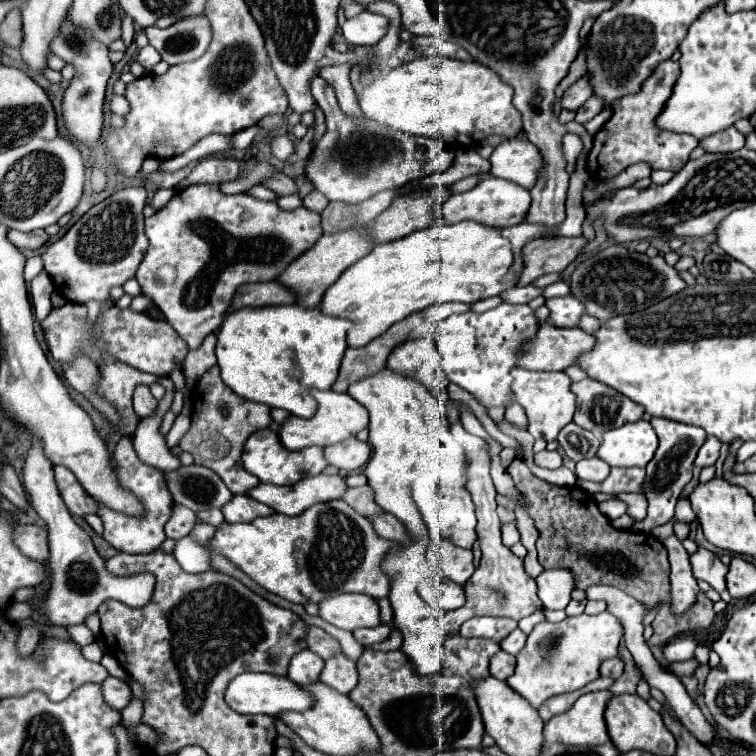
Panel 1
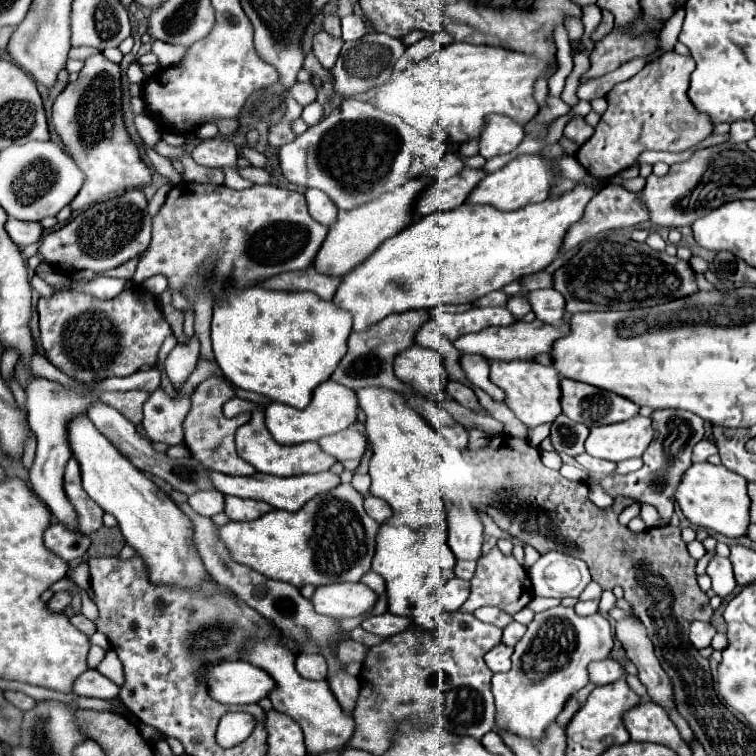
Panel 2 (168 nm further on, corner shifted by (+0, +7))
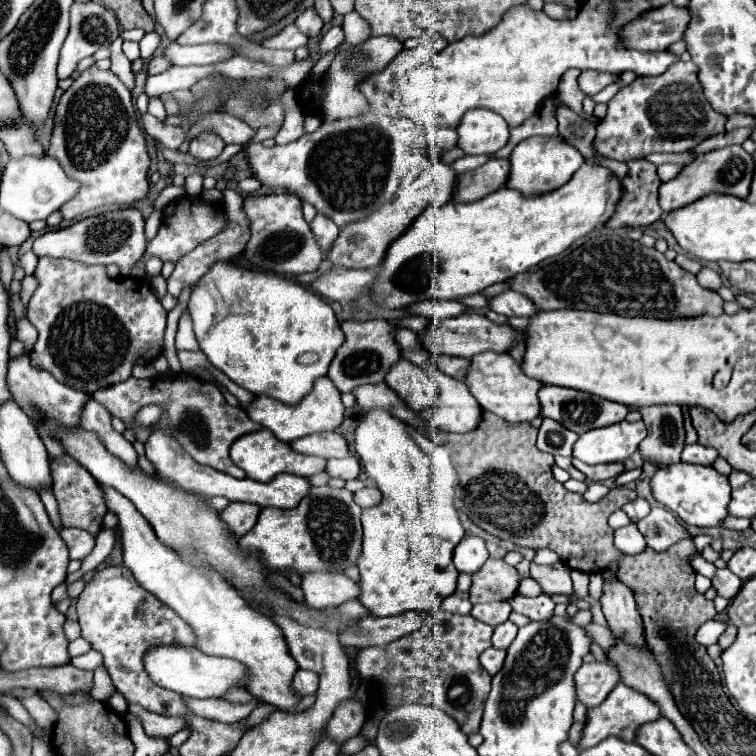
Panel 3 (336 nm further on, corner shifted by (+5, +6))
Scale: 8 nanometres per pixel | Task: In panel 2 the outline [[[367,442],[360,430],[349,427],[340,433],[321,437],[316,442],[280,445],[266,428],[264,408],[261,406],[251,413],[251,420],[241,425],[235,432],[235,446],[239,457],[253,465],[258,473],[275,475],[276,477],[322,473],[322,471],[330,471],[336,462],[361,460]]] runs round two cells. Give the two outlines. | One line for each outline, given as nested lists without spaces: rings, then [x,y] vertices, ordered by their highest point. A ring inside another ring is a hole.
[[[261,406],[251,413],[251,420],[241,425],[235,432],[235,446],[239,457],[253,465],[258,473],[276,477],[322,473],[322,471],[330,471],[336,463],[335,457],[325,453],[317,442],[280,445],[266,428],[264,408]]]
[[[343,429],[340,433],[321,437],[316,441],[328,455],[335,457],[336,462],[343,460],[361,460],[367,442],[358,429]]]

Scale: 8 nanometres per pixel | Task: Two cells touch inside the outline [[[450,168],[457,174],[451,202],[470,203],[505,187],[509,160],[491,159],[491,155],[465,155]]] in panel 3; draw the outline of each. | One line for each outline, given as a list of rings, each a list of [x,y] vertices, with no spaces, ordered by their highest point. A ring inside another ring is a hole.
[[[465,155],[463,158],[450,162],[450,168],[458,175],[480,168],[489,159],[491,159],[491,155]]]
[[[489,159],[480,168],[457,175],[451,202],[470,203],[505,187],[509,160]]]

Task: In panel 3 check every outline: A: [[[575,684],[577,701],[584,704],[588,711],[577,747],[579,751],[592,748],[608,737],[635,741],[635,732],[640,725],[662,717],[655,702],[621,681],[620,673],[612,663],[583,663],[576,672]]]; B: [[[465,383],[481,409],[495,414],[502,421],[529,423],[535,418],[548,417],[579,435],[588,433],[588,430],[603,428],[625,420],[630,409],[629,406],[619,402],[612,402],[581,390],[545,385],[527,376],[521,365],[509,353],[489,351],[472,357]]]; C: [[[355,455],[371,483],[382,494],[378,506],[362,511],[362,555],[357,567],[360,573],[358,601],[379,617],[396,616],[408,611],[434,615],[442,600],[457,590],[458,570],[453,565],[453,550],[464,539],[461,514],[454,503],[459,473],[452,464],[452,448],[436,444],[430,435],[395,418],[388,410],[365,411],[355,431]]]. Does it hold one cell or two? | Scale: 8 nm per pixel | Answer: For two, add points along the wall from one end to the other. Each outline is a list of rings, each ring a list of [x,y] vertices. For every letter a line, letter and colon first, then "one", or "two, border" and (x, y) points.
A: two, border (621, 681), (597, 705), (587, 709)
B: two, border (544, 384), (538, 392), (541, 416)
C: one

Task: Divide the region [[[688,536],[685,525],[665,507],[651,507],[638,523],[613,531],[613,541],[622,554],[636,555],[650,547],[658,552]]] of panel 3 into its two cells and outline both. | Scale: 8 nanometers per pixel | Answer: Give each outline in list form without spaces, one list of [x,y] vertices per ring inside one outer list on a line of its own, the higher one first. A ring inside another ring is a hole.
[[[651,507],[649,514],[637,523],[644,535],[646,546],[658,552],[667,550],[674,543],[688,536],[685,525],[665,507]]]
[[[637,523],[615,529],[613,541],[622,554],[636,555],[647,548],[644,535],[638,530]]]

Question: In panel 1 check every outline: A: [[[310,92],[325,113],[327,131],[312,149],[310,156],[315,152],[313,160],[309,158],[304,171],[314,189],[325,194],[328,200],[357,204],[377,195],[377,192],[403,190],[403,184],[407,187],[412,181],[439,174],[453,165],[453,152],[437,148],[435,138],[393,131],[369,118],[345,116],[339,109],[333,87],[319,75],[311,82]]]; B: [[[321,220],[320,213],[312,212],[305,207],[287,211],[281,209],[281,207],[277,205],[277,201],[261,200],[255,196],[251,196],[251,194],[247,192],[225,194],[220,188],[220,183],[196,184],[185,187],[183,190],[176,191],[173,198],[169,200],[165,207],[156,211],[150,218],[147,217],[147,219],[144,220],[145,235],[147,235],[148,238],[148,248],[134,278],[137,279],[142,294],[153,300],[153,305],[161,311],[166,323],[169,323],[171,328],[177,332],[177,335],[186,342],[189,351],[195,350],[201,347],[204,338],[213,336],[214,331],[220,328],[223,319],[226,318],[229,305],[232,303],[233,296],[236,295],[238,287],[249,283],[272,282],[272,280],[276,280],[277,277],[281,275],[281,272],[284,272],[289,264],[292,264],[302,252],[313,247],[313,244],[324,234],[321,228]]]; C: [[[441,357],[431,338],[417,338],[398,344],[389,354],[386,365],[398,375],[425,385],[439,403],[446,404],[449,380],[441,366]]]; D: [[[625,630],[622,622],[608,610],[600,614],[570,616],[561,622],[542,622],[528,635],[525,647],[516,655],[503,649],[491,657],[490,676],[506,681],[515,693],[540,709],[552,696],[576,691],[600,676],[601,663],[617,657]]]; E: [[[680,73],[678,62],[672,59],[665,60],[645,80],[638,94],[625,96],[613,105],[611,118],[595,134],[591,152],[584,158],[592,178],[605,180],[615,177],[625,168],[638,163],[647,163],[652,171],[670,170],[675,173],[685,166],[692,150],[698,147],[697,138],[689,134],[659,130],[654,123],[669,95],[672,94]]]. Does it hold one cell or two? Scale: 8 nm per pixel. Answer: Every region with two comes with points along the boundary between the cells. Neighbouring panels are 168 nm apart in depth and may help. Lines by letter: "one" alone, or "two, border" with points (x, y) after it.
A: one
B: one
C: one
D: two, border (516, 655), (515, 667), (506, 680)
E: one

